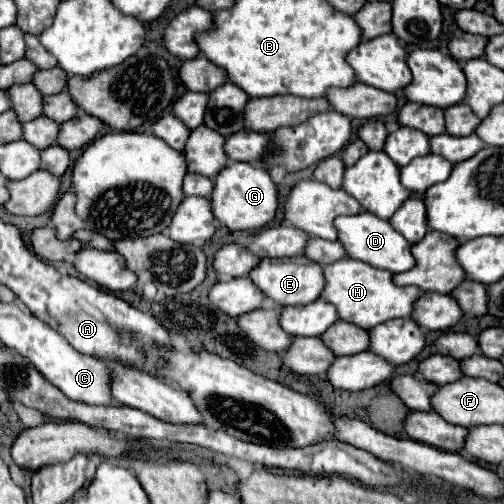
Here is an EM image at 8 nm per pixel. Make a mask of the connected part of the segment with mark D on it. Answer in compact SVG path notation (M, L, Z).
M361 212L355 216L339 216L335 220L335 226L339 230L339 242L345 246L347 254L355 260L367 262L375 268L385 268L391 270L393 274L399 272L407 272L415 266L415 258L411 254L411 242L403 238L403 234L399 234L389 220L383 220L371 212Z

